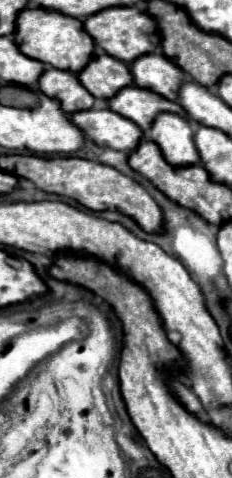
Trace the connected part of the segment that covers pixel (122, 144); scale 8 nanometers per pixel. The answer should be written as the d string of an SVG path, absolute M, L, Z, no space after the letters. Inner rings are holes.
M83 110L71 114L71 122L97 146L131 152L137 148L143 132L135 122L115 114L113 110Z

